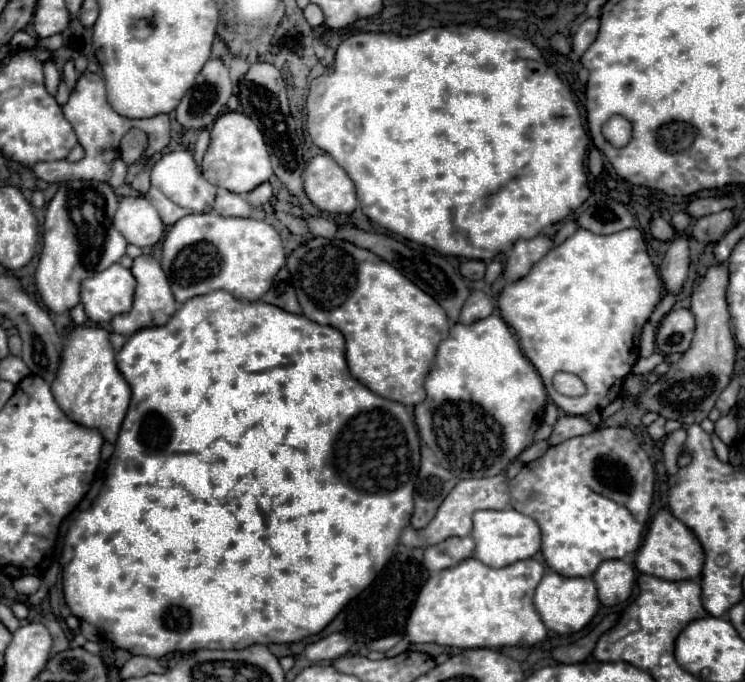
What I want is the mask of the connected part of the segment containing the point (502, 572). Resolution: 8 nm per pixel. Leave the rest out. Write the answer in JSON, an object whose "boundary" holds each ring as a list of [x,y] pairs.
{"boundary":[[[469,557],[455,567],[443,569],[421,587],[407,621],[407,639],[411,643],[437,643],[459,649],[531,647],[547,635],[543,621],[535,615],[535,607],[531,607],[531,595],[543,573],[543,565],[535,559],[495,569]]]}

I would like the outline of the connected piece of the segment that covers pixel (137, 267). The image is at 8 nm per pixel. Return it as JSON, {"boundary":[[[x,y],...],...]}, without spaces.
{"boundary":[[[139,255],[139,257],[133,259],[131,273],[133,273],[133,277],[135,277],[135,281],[137,281],[133,309],[131,309],[129,313],[117,315],[117,317],[111,321],[111,329],[113,329],[115,333],[121,333],[121,335],[131,335],[131,333],[135,333],[137,329],[151,327],[151,325],[163,325],[163,323],[169,319],[169,315],[173,315],[173,313],[179,309],[179,303],[175,301],[175,297],[173,297],[173,293],[171,293],[167,275],[165,275],[165,271],[161,269],[159,259],[155,259],[153,255]]]}

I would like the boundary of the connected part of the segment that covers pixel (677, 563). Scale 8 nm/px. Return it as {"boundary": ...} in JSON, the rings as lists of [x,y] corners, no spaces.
{"boundary":[[[657,511],[647,527],[641,547],[635,553],[635,567],[641,573],[655,575],[667,581],[681,581],[681,579],[697,579],[699,567],[703,567],[703,555],[699,555],[699,543],[691,539],[691,531],[679,523],[669,511]]]}

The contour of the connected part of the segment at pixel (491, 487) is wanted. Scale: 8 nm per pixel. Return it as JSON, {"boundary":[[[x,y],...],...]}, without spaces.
{"boundary":[[[495,475],[495,477],[487,477],[487,479],[461,479],[453,491],[447,495],[447,499],[441,503],[441,507],[437,509],[437,515],[433,517],[433,521],[421,529],[415,531],[413,527],[403,529],[401,533],[401,543],[405,547],[427,547],[431,543],[439,543],[447,537],[465,537],[471,533],[471,517],[477,509],[505,509],[509,505],[509,485],[507,485],[507,477],[505,475]]]}

